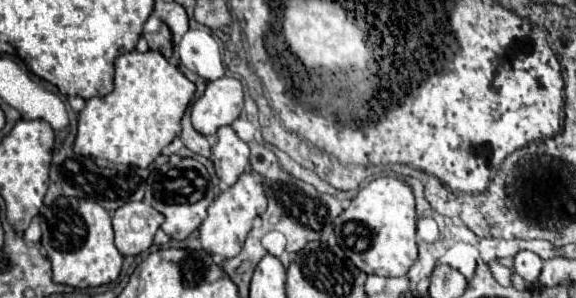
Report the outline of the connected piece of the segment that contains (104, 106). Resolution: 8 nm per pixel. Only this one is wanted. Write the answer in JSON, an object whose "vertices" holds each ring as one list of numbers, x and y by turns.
{"vertices":[[129,51,115,61,115,89,105,97,93,97,85,101,79,113,77,137,73,151,83,157,91,157,99,167,113,167,115,163,147,167,165,145,169,145,181,133,181,117,195,95,195,85,157,51]]}

